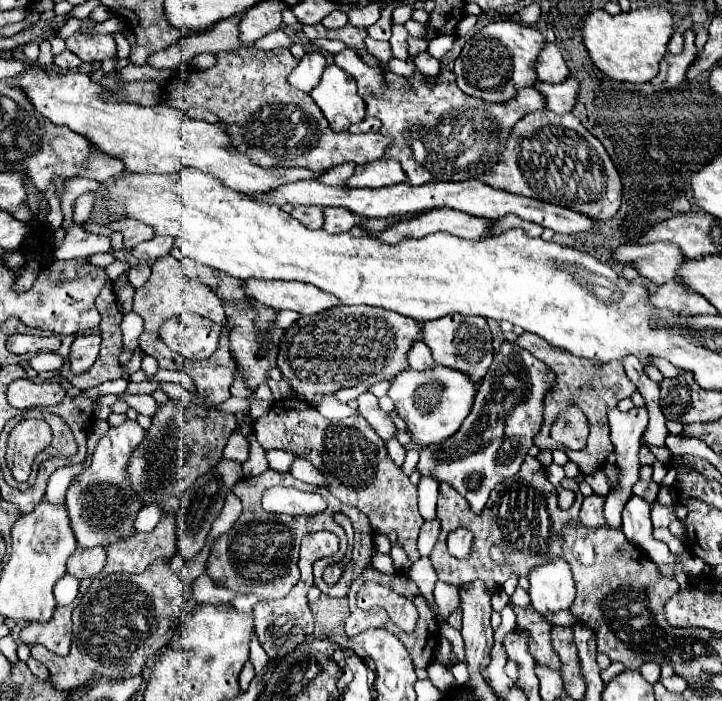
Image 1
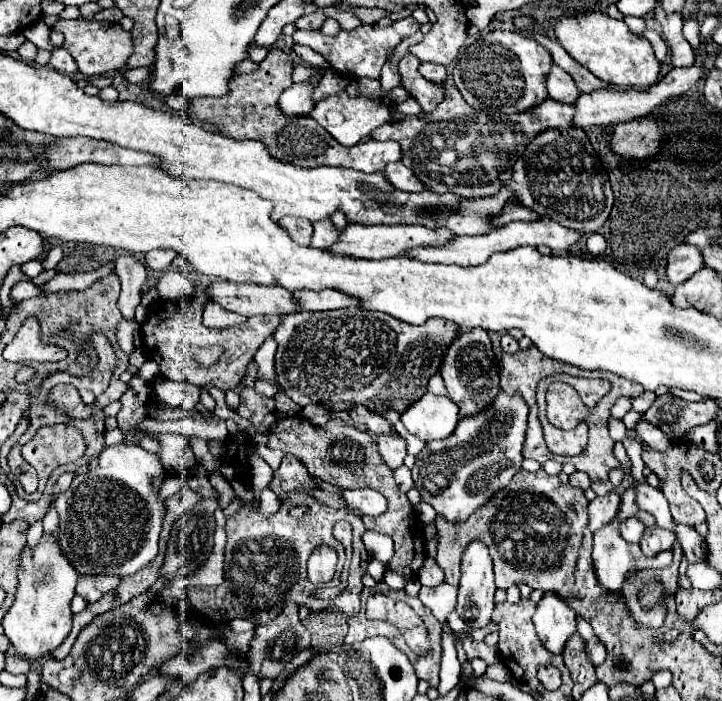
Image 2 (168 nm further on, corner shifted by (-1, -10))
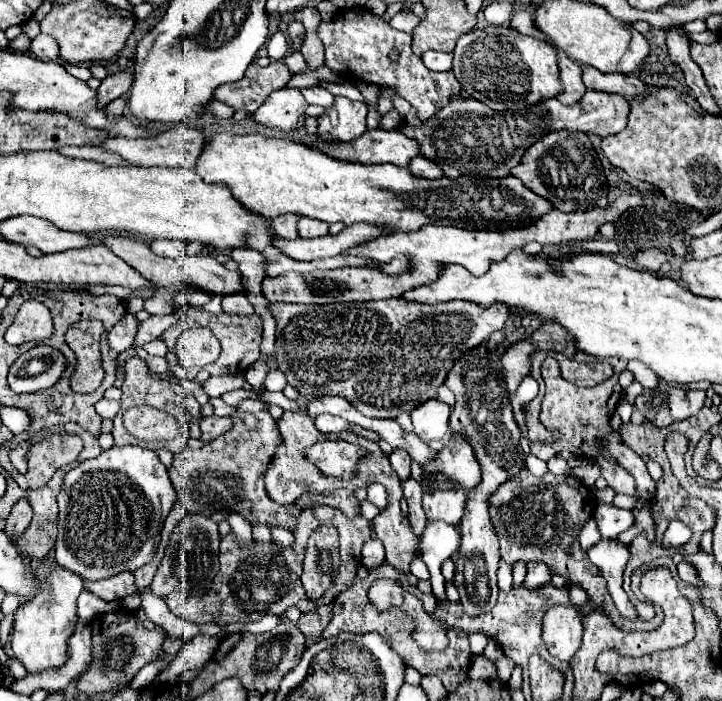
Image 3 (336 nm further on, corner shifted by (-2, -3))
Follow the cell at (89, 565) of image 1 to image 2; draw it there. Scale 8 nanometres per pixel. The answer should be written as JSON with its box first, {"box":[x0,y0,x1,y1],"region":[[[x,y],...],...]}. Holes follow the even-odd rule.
{"box":[76,576,118,602],"region":[[[80,576],[76,582],[76,594],[80,594],[88,602],[94,602],[116,586],[118,586],[116,576]]]}

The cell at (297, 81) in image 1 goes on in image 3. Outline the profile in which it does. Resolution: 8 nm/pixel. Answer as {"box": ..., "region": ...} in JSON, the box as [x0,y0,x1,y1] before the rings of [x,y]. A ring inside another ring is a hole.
{"box":[251,87,309,133],"region":[[[283,87],[271,93],[269,99],[251,117],[261,127],[267,127],[279,133],[289,133],[297,129],[307,107],[309,103],[303,99],[299,89]]]}

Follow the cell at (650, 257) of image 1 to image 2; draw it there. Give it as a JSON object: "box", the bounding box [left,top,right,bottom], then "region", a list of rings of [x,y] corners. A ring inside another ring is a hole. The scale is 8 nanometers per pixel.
{"box":[666,244,702,286],"region":[[[680,244],[668,252],[668,266],[666,266],[666,278],[670,284],[678,286],[686,282],[694,272],[702,268],[702,256],[696,246]]]}

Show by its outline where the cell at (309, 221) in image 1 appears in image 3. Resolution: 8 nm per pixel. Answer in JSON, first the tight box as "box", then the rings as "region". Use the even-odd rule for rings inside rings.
{"box":[271,215,297,239],"region":[[[279,215],[275,219],[271,219],[271,229],[275,235],[283,237],[283,239],[297,239],[297,229],[295,229],[295,221],[297,217],[295,215]]]}

